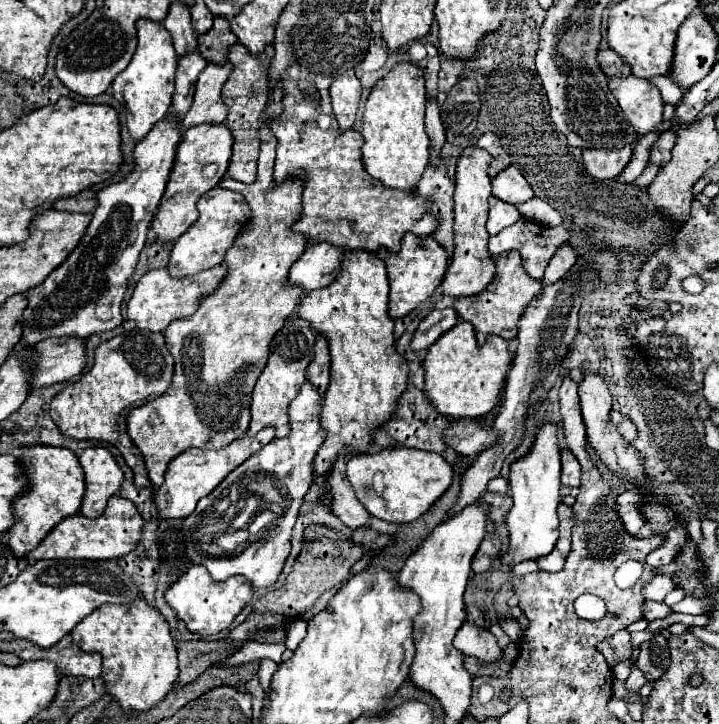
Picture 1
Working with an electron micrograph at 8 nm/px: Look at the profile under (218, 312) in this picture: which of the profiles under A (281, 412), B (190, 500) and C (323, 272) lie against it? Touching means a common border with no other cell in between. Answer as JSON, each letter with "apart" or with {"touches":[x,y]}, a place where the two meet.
{"A":{"touches":[258,377]},"B":{"touches":[200,448]},"C":{"touches":[290,269]}}

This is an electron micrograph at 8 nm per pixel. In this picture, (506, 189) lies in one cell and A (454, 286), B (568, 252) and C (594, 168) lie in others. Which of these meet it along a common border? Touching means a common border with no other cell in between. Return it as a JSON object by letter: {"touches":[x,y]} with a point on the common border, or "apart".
{"A":{"touches":[491,186]},"B":"apart","C":"apart"}

